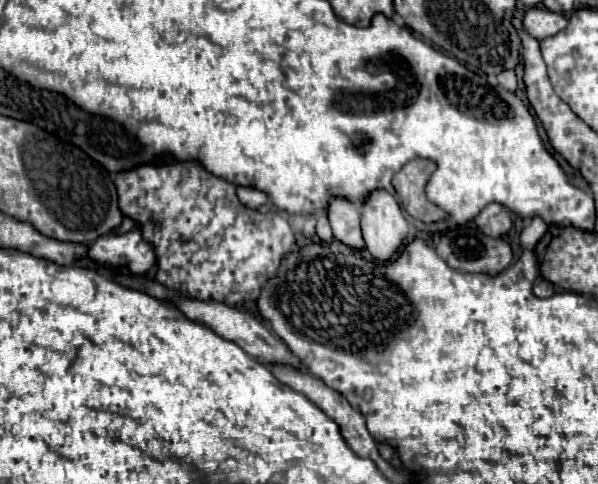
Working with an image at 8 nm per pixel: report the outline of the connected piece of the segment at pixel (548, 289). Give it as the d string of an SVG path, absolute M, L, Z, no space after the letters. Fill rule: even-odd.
M539 280L539 282L535 282L535 286L533 286L533 294L539 296L539 298L553 296L553 294L555 294L555 286L553 286L551 282L547 282L547 280Z

